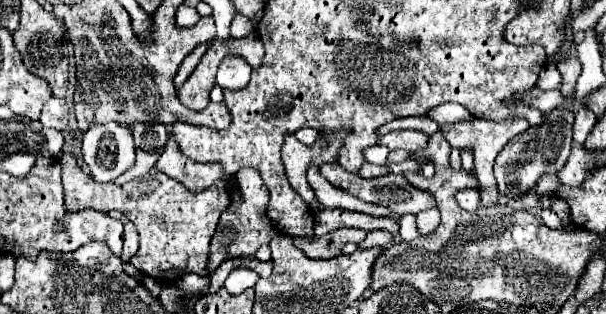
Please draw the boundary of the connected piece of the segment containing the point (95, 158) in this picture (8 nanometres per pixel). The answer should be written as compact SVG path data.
M94 123L82 135L82 157L90 175L110 183L134 163L134 141L128 125Z

